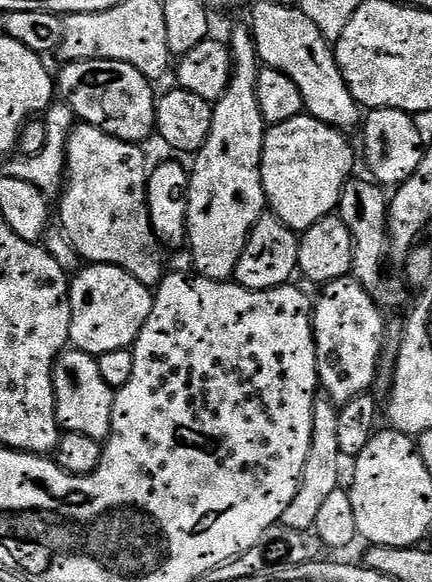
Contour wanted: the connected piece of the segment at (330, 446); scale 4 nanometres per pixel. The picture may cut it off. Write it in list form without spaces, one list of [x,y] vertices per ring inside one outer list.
[[[319,394],[315,397],[313,406],[313,438],[309,442],[309,458],[305,458],[305,470],[301,470],[301,482],[297,486],[297,494],[293,502],[285,509],[281,524],[282,527],[298,532],[310,533],[317,522],[317,513],[321,505],[333,494],[333,490],[341,487],[339,475],[343,472],[345,457],[341,446],[337,443],[337,418],[339,409],[326,396]]]

